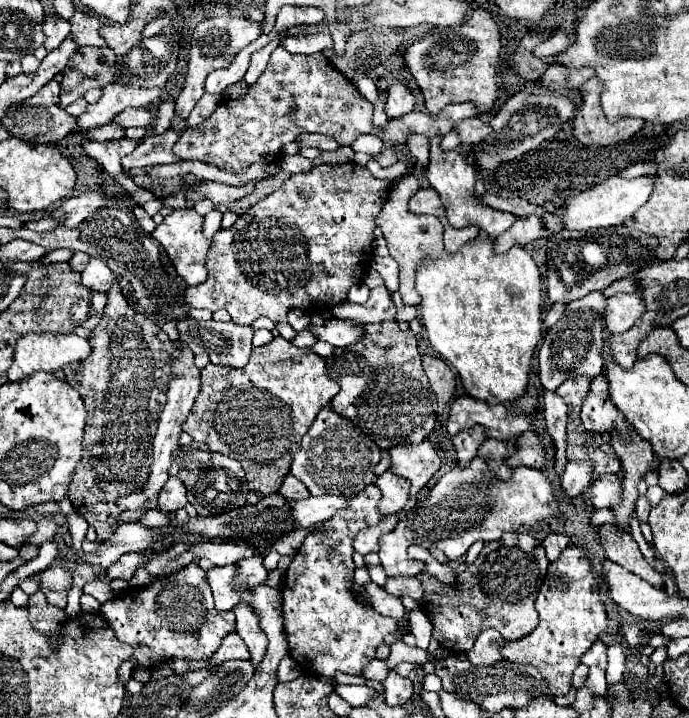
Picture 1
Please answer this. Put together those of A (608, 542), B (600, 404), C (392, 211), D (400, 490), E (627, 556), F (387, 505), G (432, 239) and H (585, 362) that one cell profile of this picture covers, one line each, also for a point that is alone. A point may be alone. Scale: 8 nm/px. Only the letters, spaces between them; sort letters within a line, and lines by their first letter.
A E
B
C G
D F
H

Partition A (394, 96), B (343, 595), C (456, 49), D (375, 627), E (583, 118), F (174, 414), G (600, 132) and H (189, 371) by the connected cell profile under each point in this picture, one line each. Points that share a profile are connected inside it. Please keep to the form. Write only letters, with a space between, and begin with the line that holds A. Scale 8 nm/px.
A
B D
C
E G
F H

